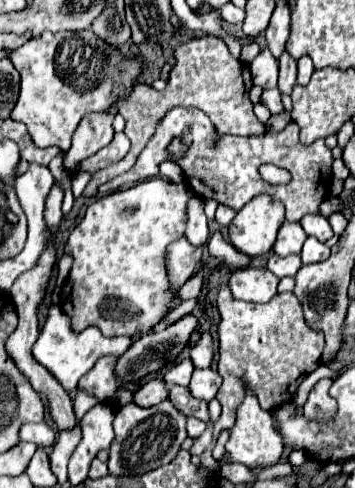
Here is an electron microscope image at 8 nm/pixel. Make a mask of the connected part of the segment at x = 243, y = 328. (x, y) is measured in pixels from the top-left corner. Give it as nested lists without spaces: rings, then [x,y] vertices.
[[[220,283],[216,307],[220,311],[218,323],[218,373],[222,375],[222,385],[218,389],[218,401],[222,405],[220,419],[214,423],[214,443],[224,429],[232,429],[236,419],[236,405],[244,399],[244,377],[250,389],[256,393],[262,409],[274,409],[286,401],[291,401],[298,383],[304,375],[320,365],[324,335],[320,331],[308,329],[304,313],[294,293],[278,293],[268,303],[244,303],[232,299],[228,285]]]

